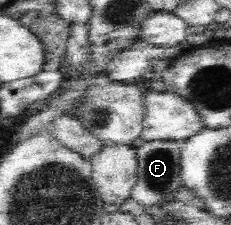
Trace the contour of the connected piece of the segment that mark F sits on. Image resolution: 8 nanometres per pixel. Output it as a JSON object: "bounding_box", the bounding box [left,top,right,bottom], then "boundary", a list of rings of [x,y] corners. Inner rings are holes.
{"bounding_box":[131,140,184,206],"boundary":[[[152,140],[136,147],[137,171],[136,182],[131,198],[142,206],[157,205],[159,202],[176,200],[174,192],[183,187],[180,176],[180,151],[184,140]]]}

